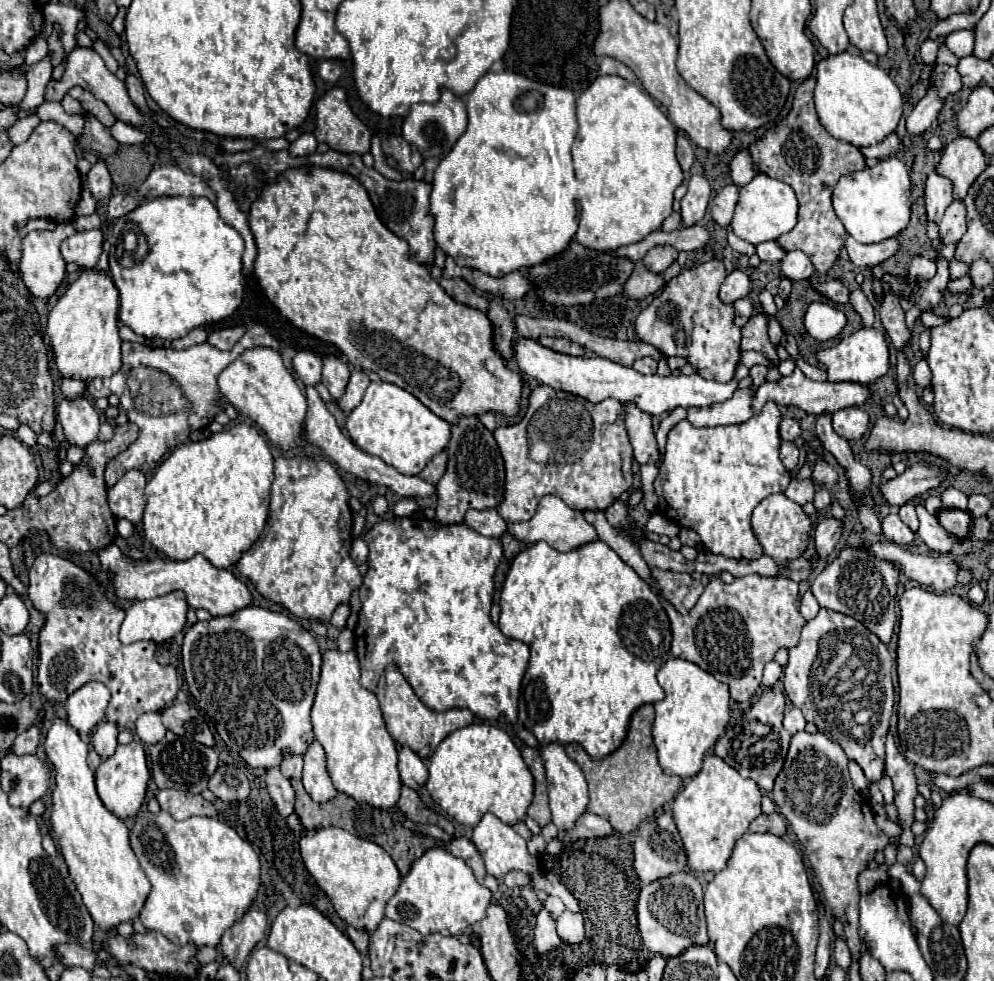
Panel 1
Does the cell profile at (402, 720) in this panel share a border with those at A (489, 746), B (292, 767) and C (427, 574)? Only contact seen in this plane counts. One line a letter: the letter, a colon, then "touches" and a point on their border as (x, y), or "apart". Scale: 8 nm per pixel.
A: touches (447, 735)
B: apart
C: touches (418, 696)

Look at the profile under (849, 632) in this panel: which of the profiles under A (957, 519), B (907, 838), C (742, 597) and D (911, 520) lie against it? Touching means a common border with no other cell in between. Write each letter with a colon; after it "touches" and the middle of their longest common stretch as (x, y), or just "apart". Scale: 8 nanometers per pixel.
A: apart
B: touches (885, 753)
C: touches (799, 637)
D: apart

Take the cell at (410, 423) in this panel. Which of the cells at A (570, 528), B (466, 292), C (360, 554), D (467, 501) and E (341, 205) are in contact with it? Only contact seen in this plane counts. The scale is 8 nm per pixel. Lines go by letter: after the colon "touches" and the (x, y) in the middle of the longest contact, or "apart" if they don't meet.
A: apart
B: apart
C: apart
D: touches (450, 436)
E: touches (418, 399)

